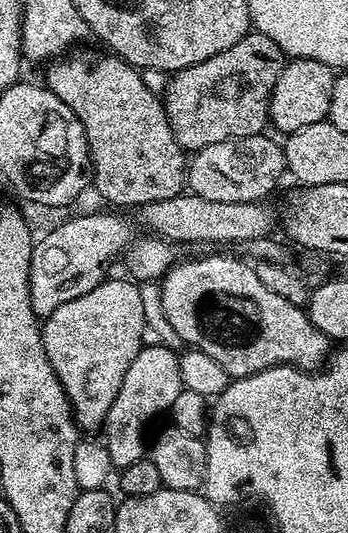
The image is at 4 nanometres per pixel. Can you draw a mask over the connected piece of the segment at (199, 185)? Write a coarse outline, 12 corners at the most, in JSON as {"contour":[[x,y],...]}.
{"contour":[[260,132],[189,158],[186,185],[216,203],[265,202],[287,172]]}

